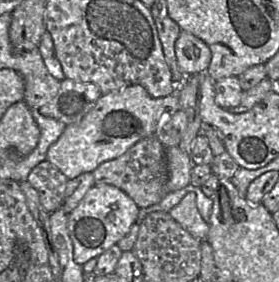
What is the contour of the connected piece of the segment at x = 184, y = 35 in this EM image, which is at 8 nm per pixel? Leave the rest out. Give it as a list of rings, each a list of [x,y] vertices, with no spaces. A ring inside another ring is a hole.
[[[181,31],[175,42],[175,55],[179,70],[185,76],[206,72],[211,61],[209,47],[186,31]]]

